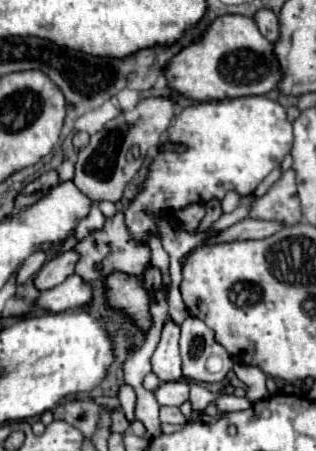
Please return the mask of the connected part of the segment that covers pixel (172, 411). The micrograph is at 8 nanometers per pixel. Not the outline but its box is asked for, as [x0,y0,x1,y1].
[160,406,186,424]

